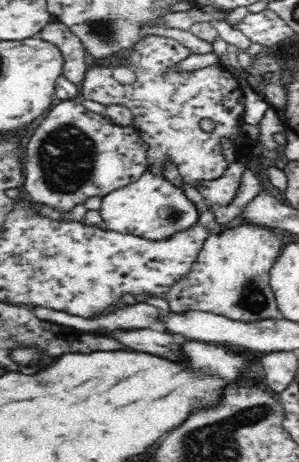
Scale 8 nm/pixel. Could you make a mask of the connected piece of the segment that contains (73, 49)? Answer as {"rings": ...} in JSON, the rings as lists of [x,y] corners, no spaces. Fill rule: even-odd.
{"rings":[[[51,20],[37,36],[53,43],[63,53],[65,62],[61,74],[75,85],[82,83],[87,72],[87,64],[84,61],[87,52],[84,44],[71,32],[71,29],[62,22]]]}

